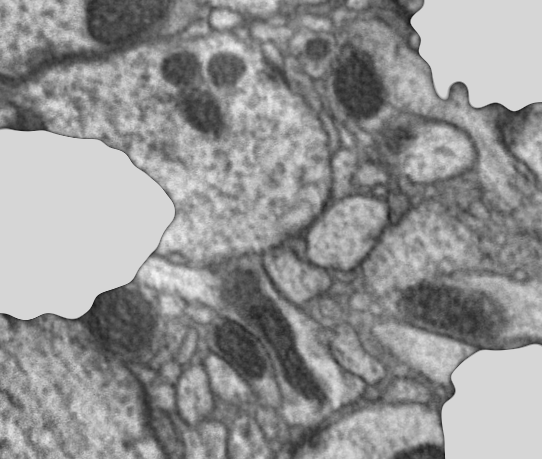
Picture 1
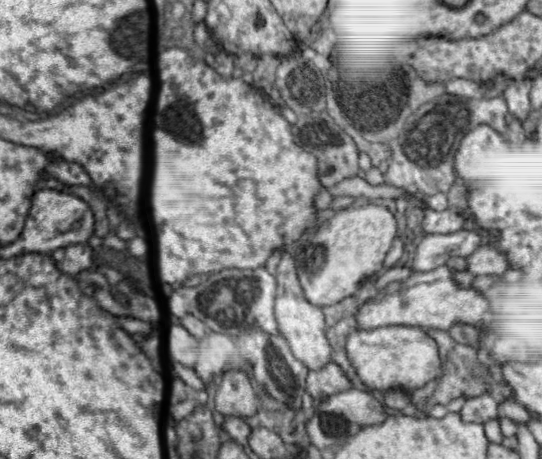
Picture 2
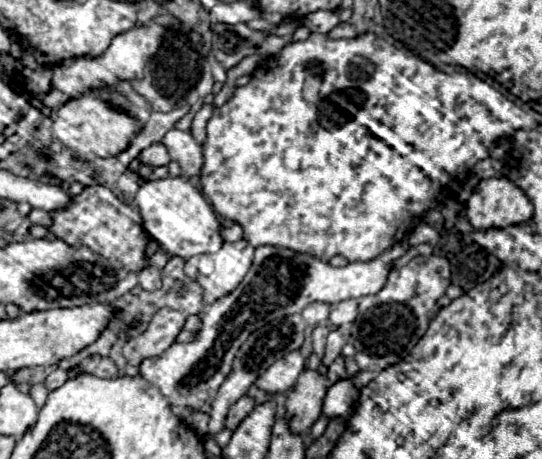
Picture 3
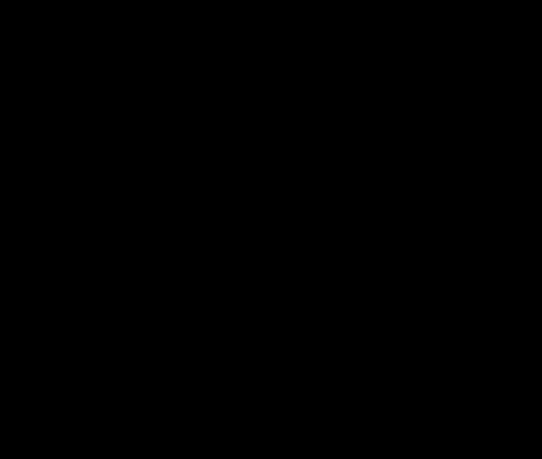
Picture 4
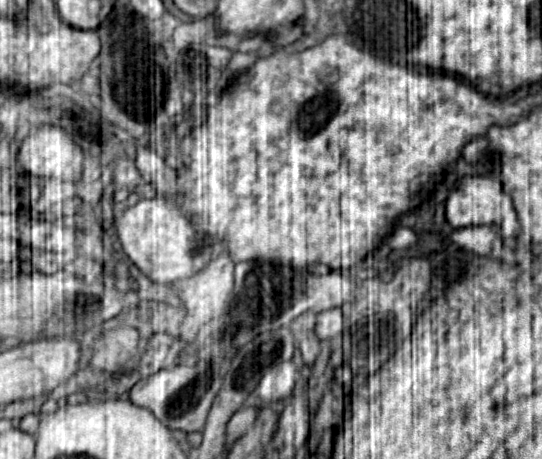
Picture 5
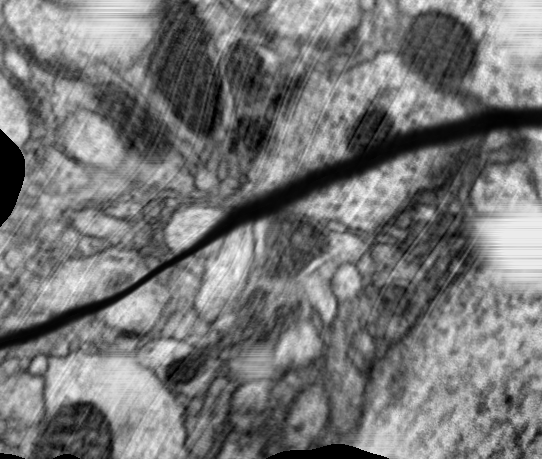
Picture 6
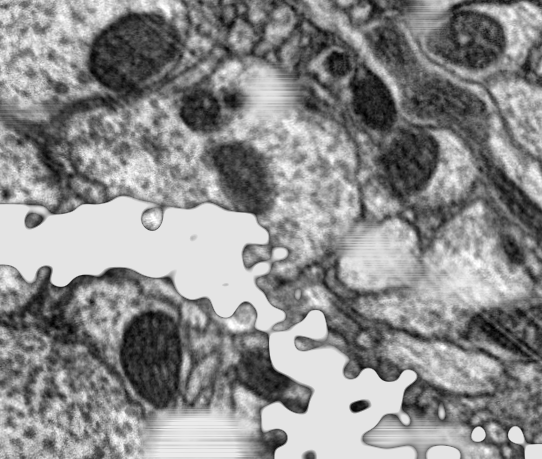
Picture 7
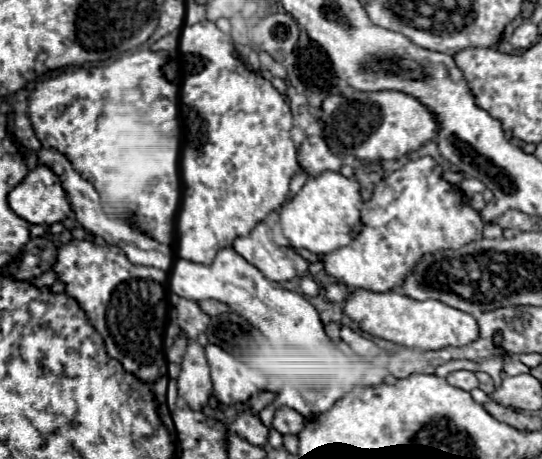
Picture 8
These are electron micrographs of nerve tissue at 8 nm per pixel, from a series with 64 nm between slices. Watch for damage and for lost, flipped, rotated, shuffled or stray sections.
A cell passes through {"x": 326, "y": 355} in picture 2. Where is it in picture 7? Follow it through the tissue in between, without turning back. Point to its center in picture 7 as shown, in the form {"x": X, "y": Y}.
{"x": 309, "y": 295}

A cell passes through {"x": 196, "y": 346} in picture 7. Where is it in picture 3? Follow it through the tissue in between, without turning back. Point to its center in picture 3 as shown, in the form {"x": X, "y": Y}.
{"x": 335, "y": 343}

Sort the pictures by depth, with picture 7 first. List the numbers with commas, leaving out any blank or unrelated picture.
7, 8, 1, 3, 5, 6, 2

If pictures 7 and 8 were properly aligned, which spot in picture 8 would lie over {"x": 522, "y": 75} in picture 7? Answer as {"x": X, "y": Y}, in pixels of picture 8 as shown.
{"x": 495, "y": 46}

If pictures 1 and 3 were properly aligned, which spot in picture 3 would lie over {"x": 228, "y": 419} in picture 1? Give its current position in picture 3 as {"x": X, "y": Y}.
{"x": 272, "y": 415}

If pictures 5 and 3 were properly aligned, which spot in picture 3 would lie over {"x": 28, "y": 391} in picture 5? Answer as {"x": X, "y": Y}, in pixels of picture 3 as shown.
{"x": 38, "y": 358}

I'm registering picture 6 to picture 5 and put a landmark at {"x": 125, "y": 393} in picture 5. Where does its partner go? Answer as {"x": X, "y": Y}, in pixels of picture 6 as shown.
{"x": 134, "y": 352}

